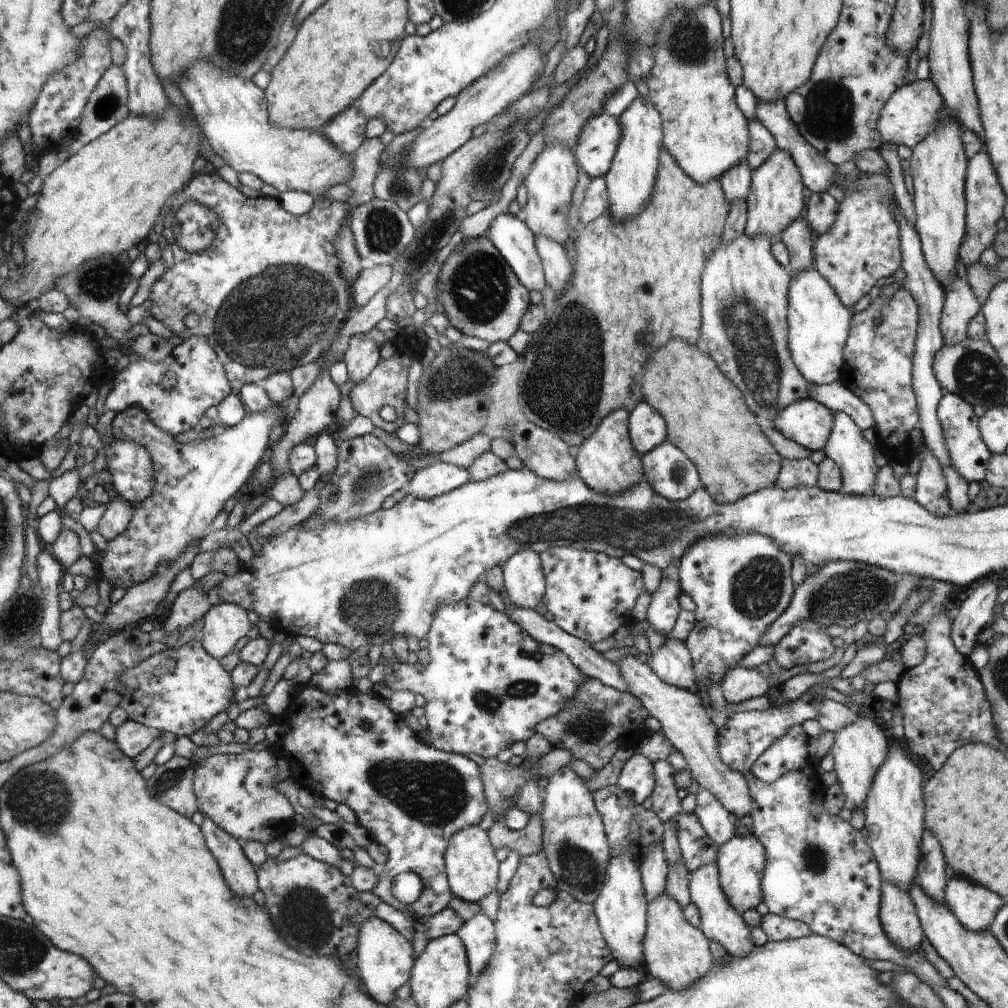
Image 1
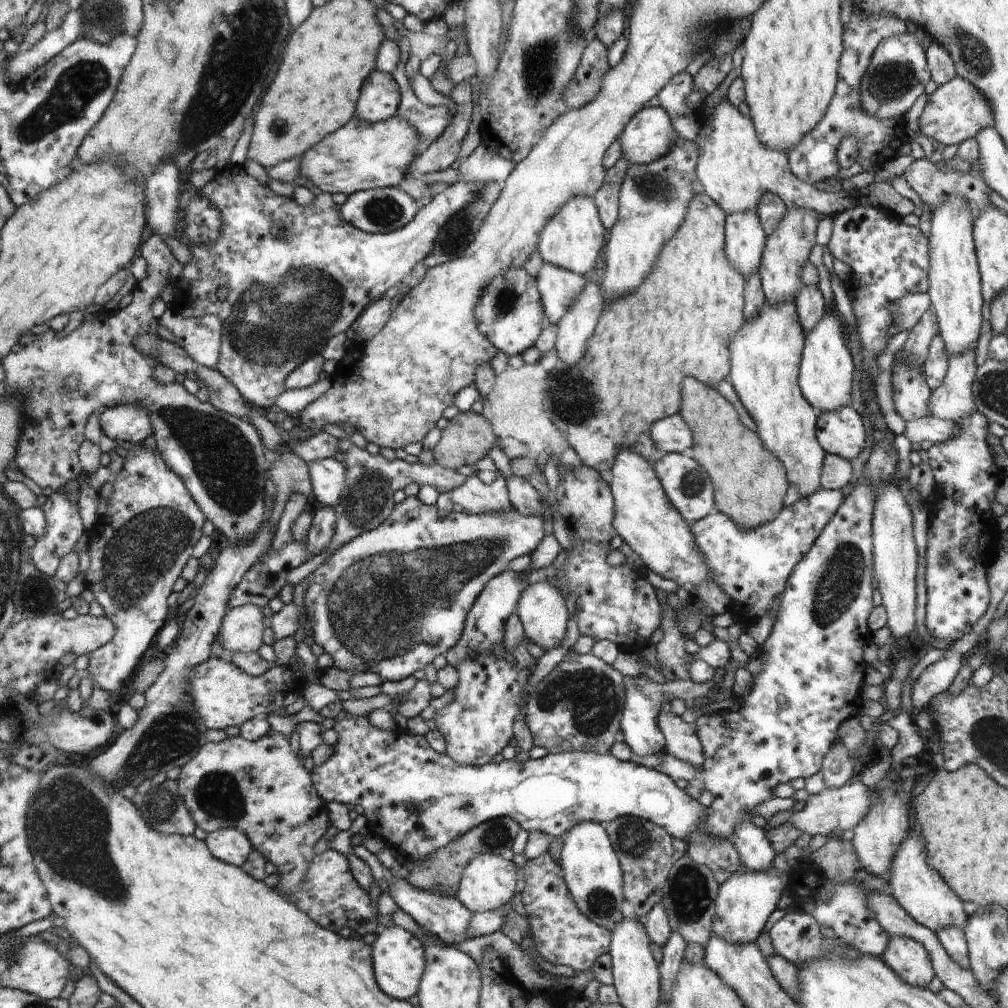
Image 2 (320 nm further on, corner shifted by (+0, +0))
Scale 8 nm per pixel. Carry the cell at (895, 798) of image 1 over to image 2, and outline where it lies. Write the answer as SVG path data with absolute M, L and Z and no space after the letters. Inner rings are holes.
M918 829L909 832L908 836L902 840L900 848L896 850L896 854L892 858L890 874L887 876L891 896L915 922L934 933L942 928L948 928L948 926L956 926L964 931L967 914L962 901L944 882L938 870L933 870L928 866L926 846L924 846L922 834Z

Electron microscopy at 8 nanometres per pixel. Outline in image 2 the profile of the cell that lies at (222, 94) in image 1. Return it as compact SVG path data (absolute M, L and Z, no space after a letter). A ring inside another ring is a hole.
M397 115L372 125L354 117L345 127L327 135L302 154L300 176L307 178L323 193L344 193L347 197L359 191L396 187L405 178L412 160L419 156L418 144L418 130Z

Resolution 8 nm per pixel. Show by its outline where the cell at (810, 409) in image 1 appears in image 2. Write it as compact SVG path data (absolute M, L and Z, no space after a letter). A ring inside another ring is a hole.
M849 405L831 412L818 412L816 440L826 454L842 456L848 461L858 458L866 448L866 430L862 418Z

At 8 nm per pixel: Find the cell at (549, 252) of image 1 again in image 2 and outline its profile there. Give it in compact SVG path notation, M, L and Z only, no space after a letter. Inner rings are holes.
M586 282L578 300L562 316L556 330L555 348L559 363L574 366L584 356L588 338L596 329L604 298L594 282Z

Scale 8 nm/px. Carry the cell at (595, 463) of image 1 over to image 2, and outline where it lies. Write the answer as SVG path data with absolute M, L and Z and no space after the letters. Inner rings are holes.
M622 448L614 460L611 477L609 486L614 500L612 526L614 526L620 542L625 542L630 546L648 569L663 579L674 580L680 587L691 588L698 586L700 582L712 581L712 572L706 566L706 560L694 542L694 534L690 532L690 525L666 496L664 486L657 477L653 464L642 454L638 454L636 449Z

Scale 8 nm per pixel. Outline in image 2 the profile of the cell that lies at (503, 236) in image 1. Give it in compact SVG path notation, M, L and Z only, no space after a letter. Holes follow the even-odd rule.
M542 262L534 280L537 282L538 292L542 294L546 315L550 322L556 325L562 320L562 316L569 312L570 306L578 300L587 282L584 275L576 275L548 262Z

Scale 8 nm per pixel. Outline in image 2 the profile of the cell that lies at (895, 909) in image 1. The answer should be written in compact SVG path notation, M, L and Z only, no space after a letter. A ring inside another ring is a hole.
M890 935L881 958L910 986L927 988L935 977L926 948L906 936Z

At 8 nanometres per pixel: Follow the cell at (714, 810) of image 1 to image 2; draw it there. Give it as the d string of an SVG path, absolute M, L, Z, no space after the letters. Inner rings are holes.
M750 820L734 824L734 834L730 836L738 858L753 872L766 872L773 866L776 852L772 850L764 829L757 828Z

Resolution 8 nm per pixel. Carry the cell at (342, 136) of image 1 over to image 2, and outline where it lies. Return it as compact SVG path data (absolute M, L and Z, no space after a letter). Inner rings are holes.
M377 69L366 80L357 103L356 118L369 125L393 119L401 105L401 90L391 74Z

